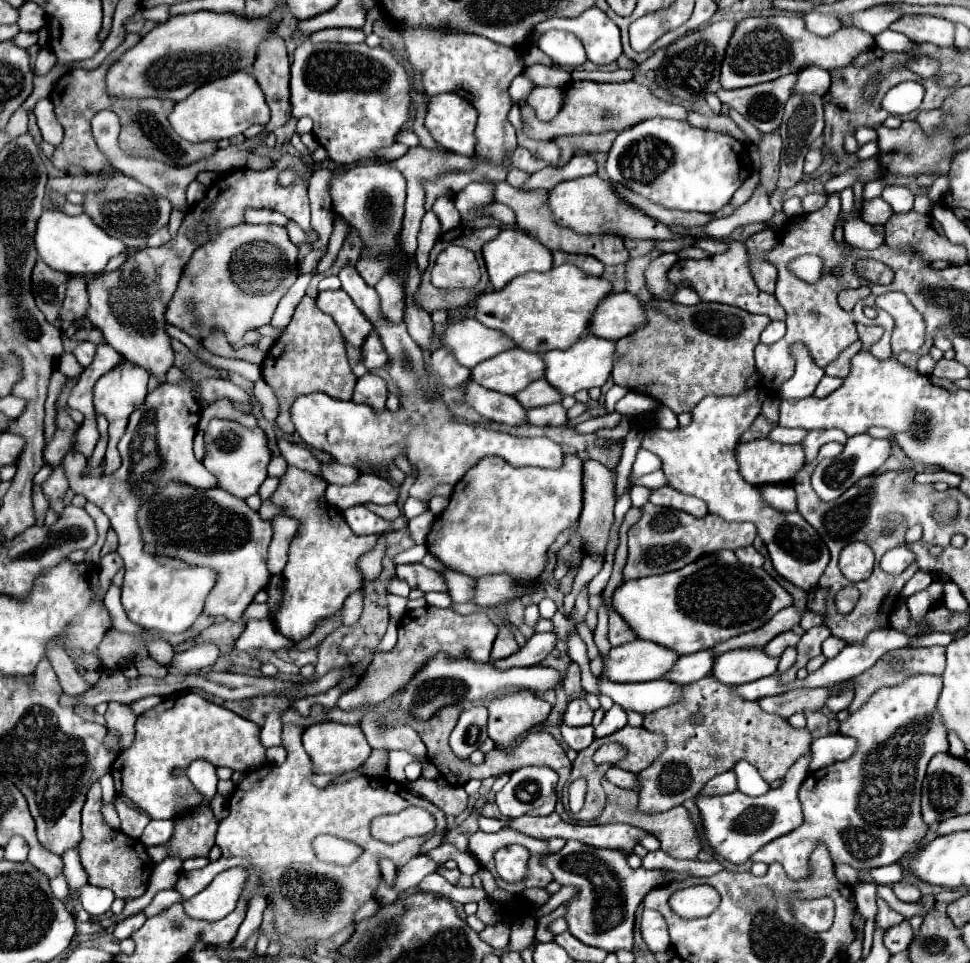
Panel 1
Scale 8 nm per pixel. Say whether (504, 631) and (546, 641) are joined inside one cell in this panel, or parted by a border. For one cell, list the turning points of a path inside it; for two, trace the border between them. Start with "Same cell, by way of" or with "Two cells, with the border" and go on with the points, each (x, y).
Two cells, with the border (495, 661), (496, 659), (503, 659), (509, 657), (510, 655), (513, 655), (514, 653), (517, 653), (520, 650), (520, 647)

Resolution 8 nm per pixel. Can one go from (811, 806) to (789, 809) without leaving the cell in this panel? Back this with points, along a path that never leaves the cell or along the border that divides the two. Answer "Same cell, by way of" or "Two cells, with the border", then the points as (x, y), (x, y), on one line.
Two cells, with the border (768, 843), (801, 827), (801, 824), (804, 822), (798, 791), (809, 772)

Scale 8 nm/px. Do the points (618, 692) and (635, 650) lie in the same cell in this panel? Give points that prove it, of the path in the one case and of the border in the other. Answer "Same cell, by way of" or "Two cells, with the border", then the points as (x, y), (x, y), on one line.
Two cells, with the border (603, 673), (604, 677), (607, 677), (614, 683), (639, 683), (655, 681), (663, 678)

